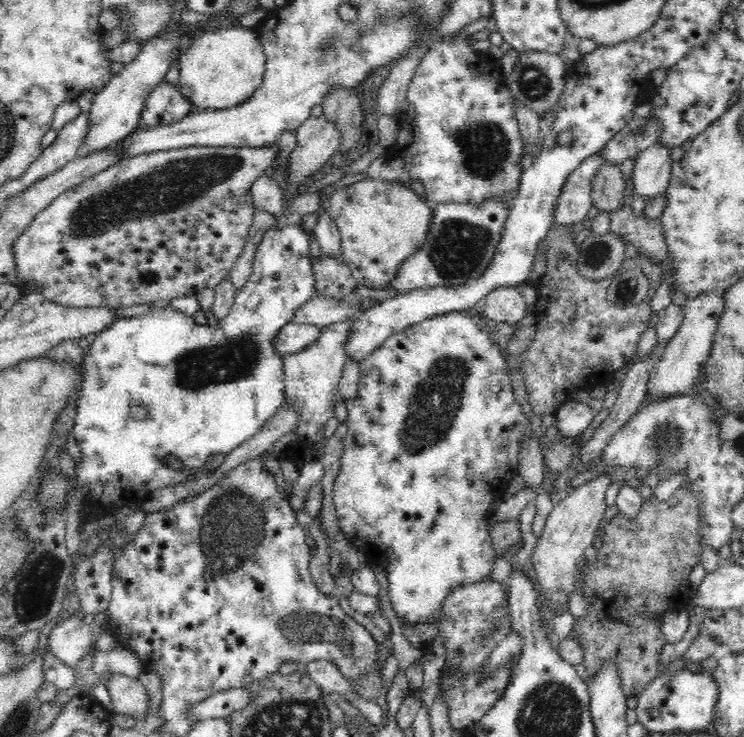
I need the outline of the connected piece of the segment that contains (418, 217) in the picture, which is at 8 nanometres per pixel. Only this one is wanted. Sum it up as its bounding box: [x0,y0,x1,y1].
[322,179,432,289]

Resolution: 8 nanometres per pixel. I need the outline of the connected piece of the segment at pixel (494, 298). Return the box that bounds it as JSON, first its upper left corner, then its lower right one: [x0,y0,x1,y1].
[482,287,529,324]

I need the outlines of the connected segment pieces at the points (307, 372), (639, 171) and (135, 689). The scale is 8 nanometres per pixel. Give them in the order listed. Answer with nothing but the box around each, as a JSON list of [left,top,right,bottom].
[[283,322,353,468],[631,142,672,201],[106,672,148,720]]

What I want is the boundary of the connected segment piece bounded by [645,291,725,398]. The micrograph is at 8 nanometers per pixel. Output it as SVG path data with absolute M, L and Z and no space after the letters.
M705 293L694 299L682 301L685 316L677 334L668 342L666 350L650 371L645 398L670 398L672 394L686 394L690 391L698 370L704 366L714 346L718 321L724 312L724 293Z

